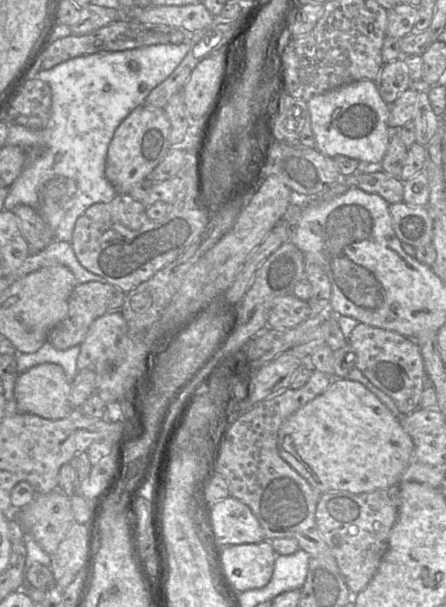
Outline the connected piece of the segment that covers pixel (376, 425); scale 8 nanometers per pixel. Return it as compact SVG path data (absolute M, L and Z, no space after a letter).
M334 379L328 388L313 400L306 403L303 407L289 416L278 431L277 448L280 456L286 461L299 475L301 475L313 488L321 494L336 491L348 491L359 494L372 492L378 489L385 489L399 484L400 477L408 465L410 456L413 451L413 441L405 432L400 424L399 418L395 417L392 412L361 383L347 379Z

